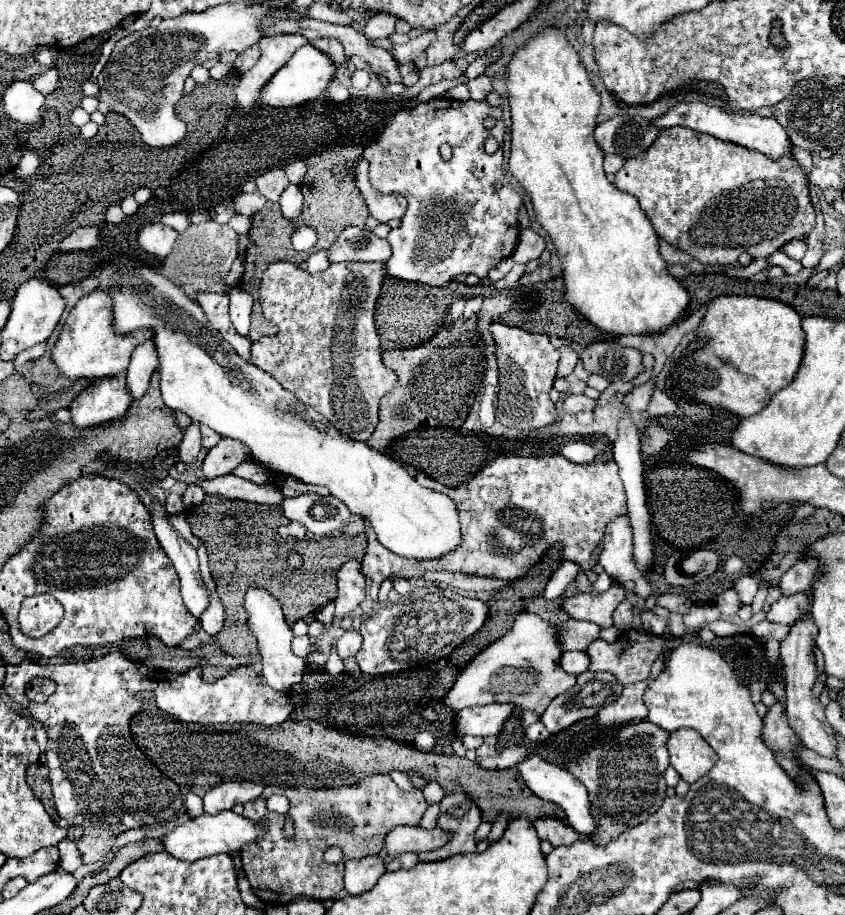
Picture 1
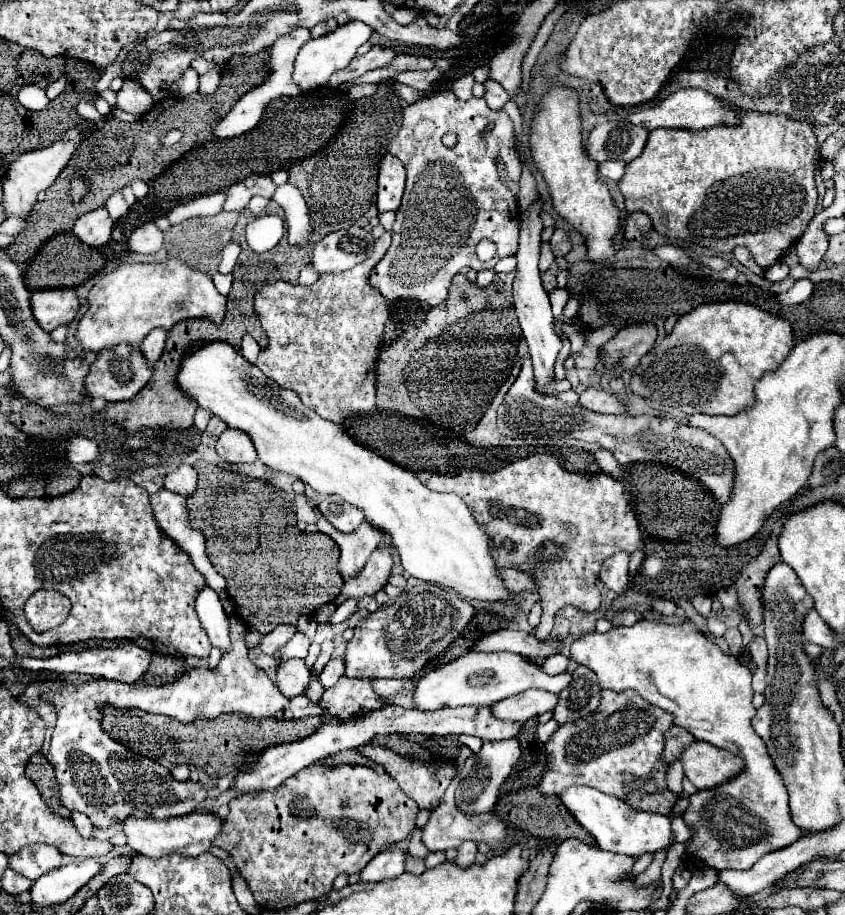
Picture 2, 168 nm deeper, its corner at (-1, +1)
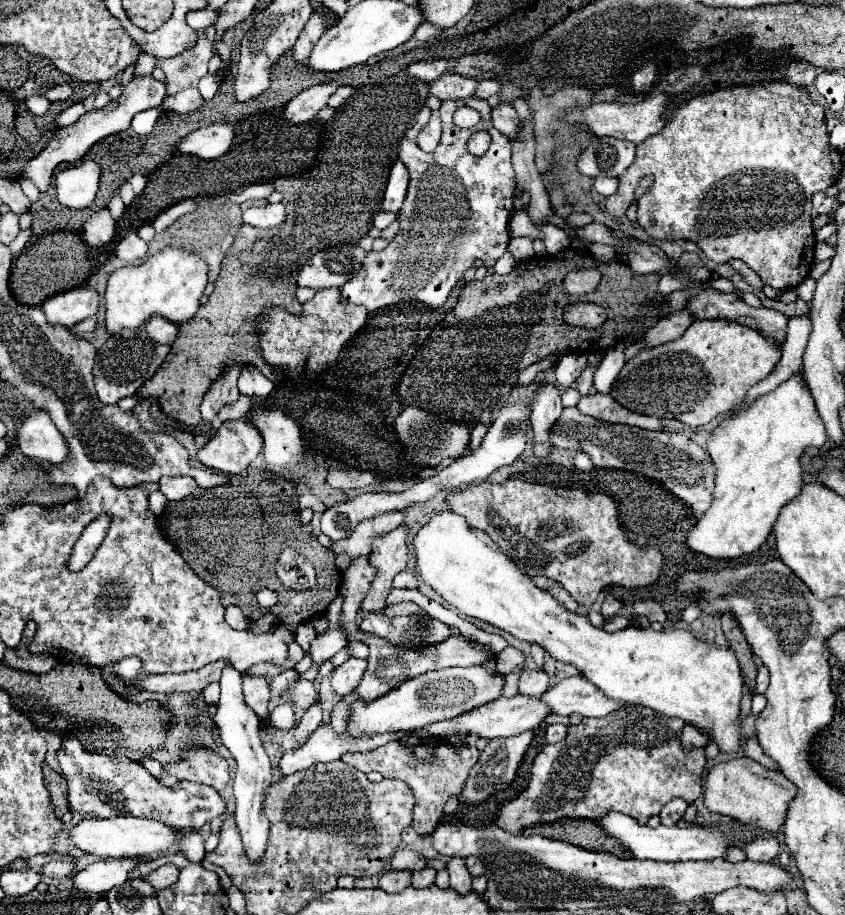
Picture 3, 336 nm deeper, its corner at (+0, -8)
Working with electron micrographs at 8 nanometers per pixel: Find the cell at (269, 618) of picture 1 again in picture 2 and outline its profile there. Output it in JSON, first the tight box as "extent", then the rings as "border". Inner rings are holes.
{"extent":[277,659,311,699],"border":[[[303,659],[283,661],[277,667],[277,687],[289,699],[303,695],[305,689],[309,687],[309,681],[311,681],[311,671]]]}

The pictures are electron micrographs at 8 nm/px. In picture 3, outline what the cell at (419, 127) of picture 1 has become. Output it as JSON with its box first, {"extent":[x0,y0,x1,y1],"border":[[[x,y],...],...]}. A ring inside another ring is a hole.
{"extent":[342,96,516,312],"border":[[[476,96],[460,102],[442,102],[440,144],[434,152],[424,152],[416,144],[416,138],[430,120],[430,108],[420,108],[418,120],[406,132],[398,152],[398,158],[410,172],[408,194],[398,216],[400,232],[382,252],[368,252],[362,270],[342,288],[344,304],[362,304],[370,312],[404,302],[420,302],[436,308],[448,300],[448,294],[464,272],[474,266],[474,260],[482,260],[486,268],[492,268],[508,250],[508,220],[514,210],[516,176],[512,170],[510,138],[492,126],[490,110],[488,102]],[[460,106],[476,108],[482,114],[482,120],[468,130],[456,126],[452,114]],[[476,130],[486,130],[492,136],[490,150],[484,156],[466,152],[466,142]]]}

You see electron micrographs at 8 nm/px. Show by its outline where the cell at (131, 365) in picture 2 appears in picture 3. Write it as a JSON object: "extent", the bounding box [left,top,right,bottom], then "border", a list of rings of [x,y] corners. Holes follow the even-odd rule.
{"extent":[94,330,170,404],"border":[[[122,330],[120,334],[114,334],[106,340],[106,344],[96,354],[94,364],[94,384],[96,392],[102,404],[116,404],[118,400],[126,396],[134,396],[138,388],[160,368],[162,360],[168,356],[170,346],[152,344],[152,340],[146,336],[146,330]]]}

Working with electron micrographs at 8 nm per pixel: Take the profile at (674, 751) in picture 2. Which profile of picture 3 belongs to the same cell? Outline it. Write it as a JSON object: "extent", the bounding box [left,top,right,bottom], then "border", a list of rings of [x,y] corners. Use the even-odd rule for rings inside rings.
{"extent":[682,726,708,750],"border":[[[684,726],[682,730],[682,750],[694,750],[698,746],[706,746],[708,744],[708,736],[704,732],[700,732],[694,726]]]}

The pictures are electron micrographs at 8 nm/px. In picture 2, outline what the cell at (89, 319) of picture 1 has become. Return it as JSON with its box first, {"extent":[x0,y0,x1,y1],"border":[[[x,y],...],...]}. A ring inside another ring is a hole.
{"extent":[77,259,227,353],"border":[[[169,259],[165,263],[121,263],[115,271],[97,279],[89,293],[89,309],[79,321],[77,339],[83,349],[99,353],[101,349],[131,343],[139,347],[145,335],[155,329],[171,329],[183,319],[211,319],[221,323],[227,297],[223,297],[207,273],[191,269],[181,259]]]}

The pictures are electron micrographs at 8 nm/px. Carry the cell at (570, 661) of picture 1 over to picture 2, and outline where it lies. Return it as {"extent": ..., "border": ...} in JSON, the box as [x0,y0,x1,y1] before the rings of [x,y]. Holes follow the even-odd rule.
{"extent":[541,655,567,675],"border":[[[551,655],[551,657],[547,657],[545,661],[543,661],[543,665],[541,665],[541,669],[547,673],[547,675],[559,675],[559,673],[563,673],[563,671],[567,671],[567,657],[563,657],[563,655]]]}

